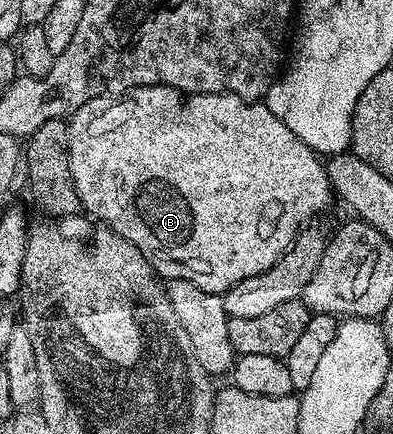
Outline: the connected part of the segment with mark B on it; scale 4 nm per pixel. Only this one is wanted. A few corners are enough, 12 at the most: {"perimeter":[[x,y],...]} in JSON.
{"perimeter":[[161,84],[68,120],[80,207],[223,294],[334,193],[267,104]]}

